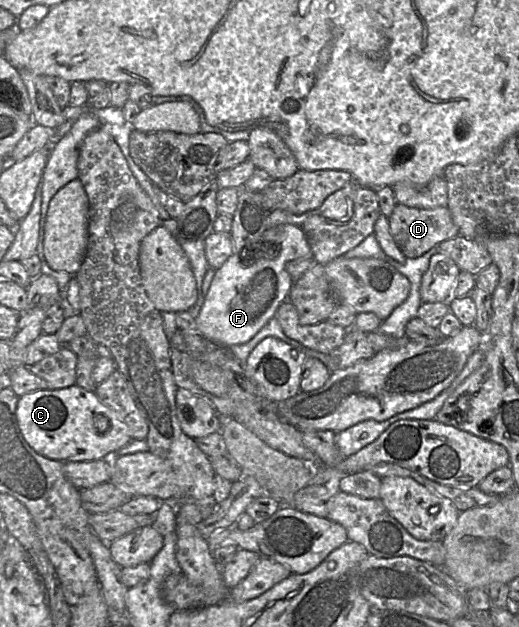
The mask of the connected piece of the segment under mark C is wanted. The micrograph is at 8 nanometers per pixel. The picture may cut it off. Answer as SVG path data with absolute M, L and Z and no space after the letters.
M77 384L19 397L16 418L24 439L37 453L61 462L111 459L133 440L120 416L102 403L94 392Z

